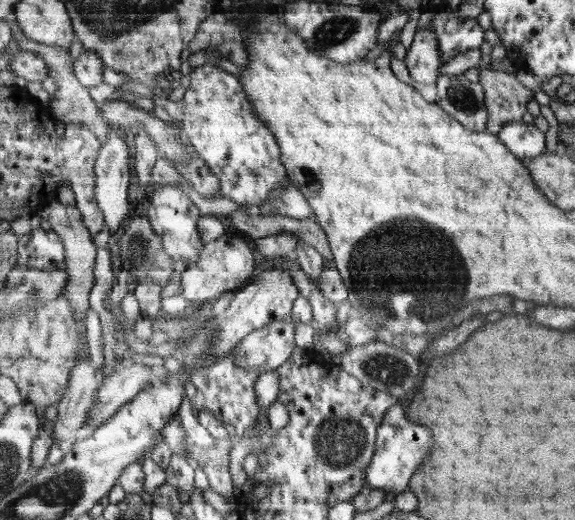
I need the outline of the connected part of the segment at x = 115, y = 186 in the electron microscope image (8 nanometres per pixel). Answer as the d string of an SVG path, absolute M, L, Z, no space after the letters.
M109 130L108 140L102 145L97 165L96 198L103 210L106 227L112 235L123 227L123 221L129 213L129 187L131 187L131 165L129 165L129 147L127 140L119 137L119 133Z

